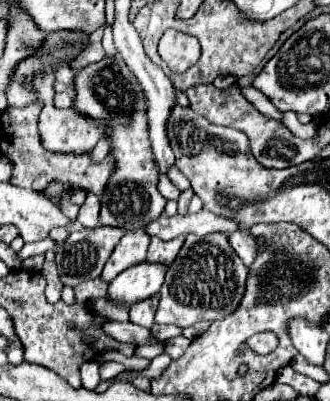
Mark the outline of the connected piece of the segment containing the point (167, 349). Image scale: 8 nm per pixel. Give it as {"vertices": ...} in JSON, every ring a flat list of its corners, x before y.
{"vertices":[[175,336,175,338,169,338,169,340,163,340,163,352,171,356,171,360,177,360,183,356,183,352,189,348,191,340,185,338,185,336]]}

